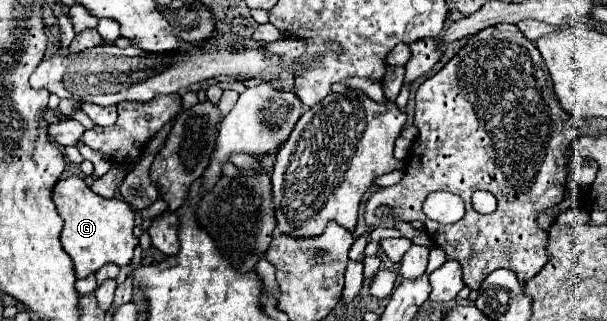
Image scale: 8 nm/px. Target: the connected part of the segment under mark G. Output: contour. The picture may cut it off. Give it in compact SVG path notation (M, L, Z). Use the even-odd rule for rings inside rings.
M68 177L56 183L54 203L60 217L64 219L60 243L64 251L72 257L78 277L88 277L106 263L114 263L118 267L130 265L138 239L132 233L136 221L134 211L128 203L96 195L80 177Z

